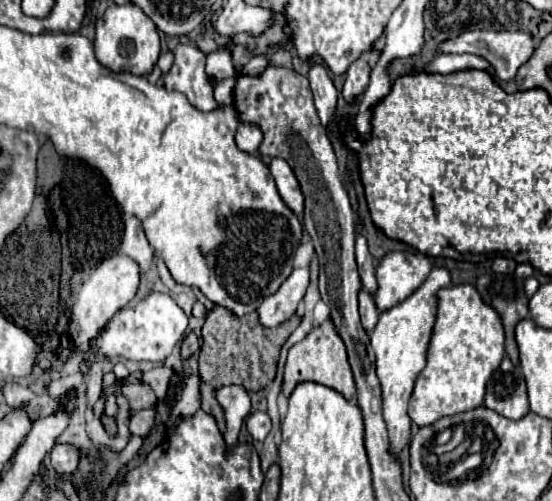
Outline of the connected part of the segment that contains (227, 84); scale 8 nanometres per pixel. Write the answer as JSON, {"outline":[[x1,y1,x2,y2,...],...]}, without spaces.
{"outline":[[234,78,222,80,214,88,214,98,218,104,232,104,232,88,234,88]]}

